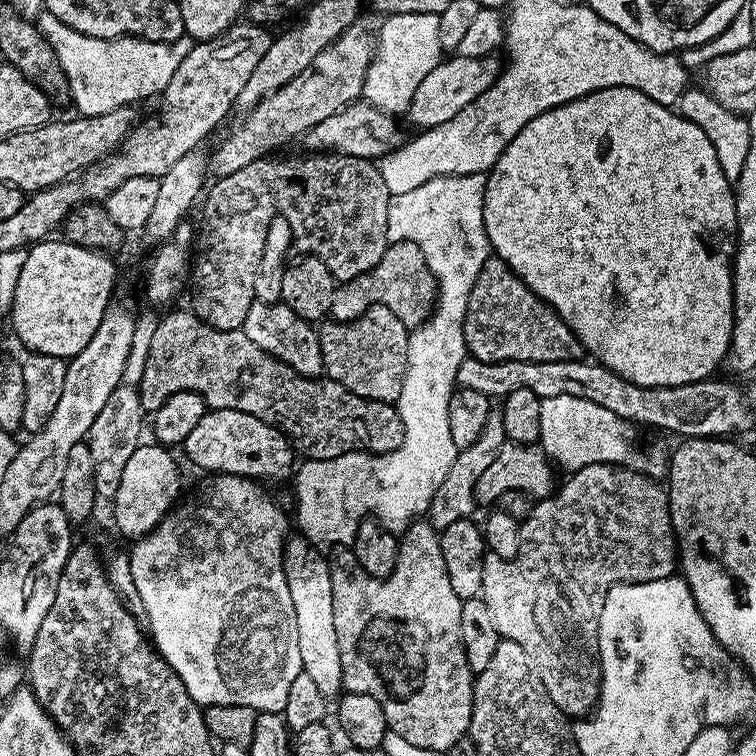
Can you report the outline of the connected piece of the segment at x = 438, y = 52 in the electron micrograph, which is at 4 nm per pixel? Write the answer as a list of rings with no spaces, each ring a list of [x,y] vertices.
[[[439,13],[396,14],[381,21],[371,64],[363,79],[363,100],[389,114],[407,111],[418,85],[443,59],[444,49],[438,37],[439,16]]]

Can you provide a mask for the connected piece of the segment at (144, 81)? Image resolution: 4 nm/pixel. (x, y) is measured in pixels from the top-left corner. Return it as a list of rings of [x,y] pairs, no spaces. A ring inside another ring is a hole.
[[[47,10],[40,13],[38,27],[64,71],[68,96],[81,116],[110,114],[110,110],[135,105],[135,100],[159,97],[170,86],[170,78],[174,78],[184,54],[193,46],[191,39],[183,37],[172,43],[142,40],[139,36],[119,36],[116,40],[94,38],[58,22]]]

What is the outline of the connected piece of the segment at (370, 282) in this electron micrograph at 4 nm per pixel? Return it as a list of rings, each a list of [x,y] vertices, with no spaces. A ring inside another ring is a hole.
[[[414,242],[389,243],[374,270],[337,283],[330,316],[332,320],[353,320],[376,304],[386,306],[409,330],[420,327],[431,316],[436,307],[436,279],[422,250],[418,250]]]

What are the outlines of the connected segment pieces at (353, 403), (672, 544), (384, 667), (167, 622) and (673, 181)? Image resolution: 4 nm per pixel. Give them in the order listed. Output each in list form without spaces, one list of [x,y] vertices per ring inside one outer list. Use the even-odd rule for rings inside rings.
[[[190,310],[172,312],[169,316],[166,316],[166,314],[160,316],[157,330],[154,331],[154,338],[151,339],[149,354],[146,355],[145,370],[142,372],[138,391],[140,393],[140,405],[144,408],[145,413],[148,414],[155,414],[162,406],[162,402],[166,402],[166,398],[170,398],[179,392],[198,393],[204,399],[205,405],[209,409],[225,408],[226,410],[242,410],[242,414],[254,414],[254,418],[266,422],[284,433],[291,440],[293,449],[301,457],[310,460],[329,460],[330,458],[338,458],[347,452],[371,452],[373,454],[393,452],[394,450],[398,450],[404,441],[404,423],[402,422],[400,413],[396,411],[393,405],[362,398],[358,394],[346,390],[346,386],[342,386],[338,382],[327,378],[298,374],[293,368],[286,366],[286,362],[282,362],[278,358],[266,354],[266,350],[262,350],[262,346],[254,346],[254,342],[250,342],[250,338],[246,338],[246,334],[242,330],[218,330],[217,328],[211,328],[209,324],[202,322]]]
[[[591,464],[575,469],[568,481],[561,483],[552,495],[537,499],[530,514],[520,525],[520,545],[514,558],[503,560],[491,554],[485,555],[482,566],[482,598],[490,606],[490,615],[494,617],[494,626],[501,637],[518,642],[534,662],[534,666],[550,685],[554,706],[558,706],[569,718],[584,718],[595,709],[600,699],[600,647],[598,646],[598,618],[602,618],[602,602],[606,594],[616,584],[633,584],[634,582],[654,582],[673,575],[678,568],[678,549],[676,535],[672,529],[668,493],[663,483],[653,477],[645,476],[635,468],[615,464]]]
[[[417,518],[404,529],[398,540],[398,562],[393,575],[386,577],[371,576],[362,570],[355,551],[348,546],[340,546],[327,557],[330,570],[330,590],[334,594],[334,630],[338,634],[338,658],[342,658],[342,682],[344,692],[354,694],[370,694],[370,698],[378,698],[382,706],[382,714],[386,714],[386,722],[394,734],[402,734],[406,742],[414,742],[414,746],[422,746],[422,750],[434,750],[437,754],[447,754],[454,742],[465,739],[469,735],[468,727],[472,721],[472,703],[474,702],[474,673],[466,662],[466,654],[462,646],[462,602],[454,589],[450,587],[450,578],[446,574],[446,561],[442,559],[440,532],[433,528],[427,519]]]
[[[216,474],[211,477],[212,480],[205,488],[200,488],[193,494],[192,500],[185,499],[183,502],[177,503],[173,507],[172,511],[160,521],[160,525],[153,530],[153,532],[147,532],[146,535],[139,537],[135,541],[136,544],[133,548],[130,548],[128,552],[128,561],[130,562],[130,574],[134,574],[134,586],[138,590],[138,598],[140,599],[139,607],[144,608],[144,616],[148,619],[146,623],[147,631],[150,633],[151,643],[154,645],[155,651],[159,652],[160,657],[178,675],[180,675],[181,682],[186,686],[186,690],[190,694],[190,698],[194,698],[194,702],[201,706],[250,706],[258,714],[261,712],[279,712],[283,713],[286,706],[286,694],[290,694],[290,685],[294,682],[294,678],[298,678],[298,674],[304,670],[302,666],[302,654],[298,651],[298,618],[294,618],[294,602],[290,599],[290,586],[286,586],[286,574],[284,573],[284,542],[290,535],[290,529],[288,529],[288,520],[290,524],[290,516],[283,512],[262,489],[259,488],[255,479],[247,476],[226,476],[223,474]]]
[[[603,88],[600,92],[591,92],[578,98],[574,104],[563,104],[554,110],[546,110],[546,114],[538,114],[538,118],[534,118],[534,122],[526,122],[526,126],[522,126],[522,130],[516,135],[514,142],[510,142],[510,146],[506,146],[506,150],[498,158],[496,167],[487,173],[487,177],[488,185],[484,191],[484,225],[491,251],[498,258],[502,258],[502,262],[506,262],[506,266],[510,266],[510,270],[514,270],[514,274],[518,274],[518,278],[522,278],[522,282],[526,282],[526,286],[530,286],[533,294],[547,302],[564,319],[566,326],[570,326],[572,333],[580,339],[580,345],[584,347],[585,353],[595,363],[605,364],[610,370],[614,370],[614,374],[624,376],[626,382],[649,384],[650,386],[662,386],[663,384],[682,386],[690,382],[707,380],[715,373],[712,371],[719,364],[725,363],[728,347],[732,341],[732,270],[737,239],[736,201],[733,199],[734,184],[723,173],[710,139],[701,129],[690,126],[687,118],[681,116],[679,111],[666,110],[665,105],[648,100],[646,94],[629,88]]]

